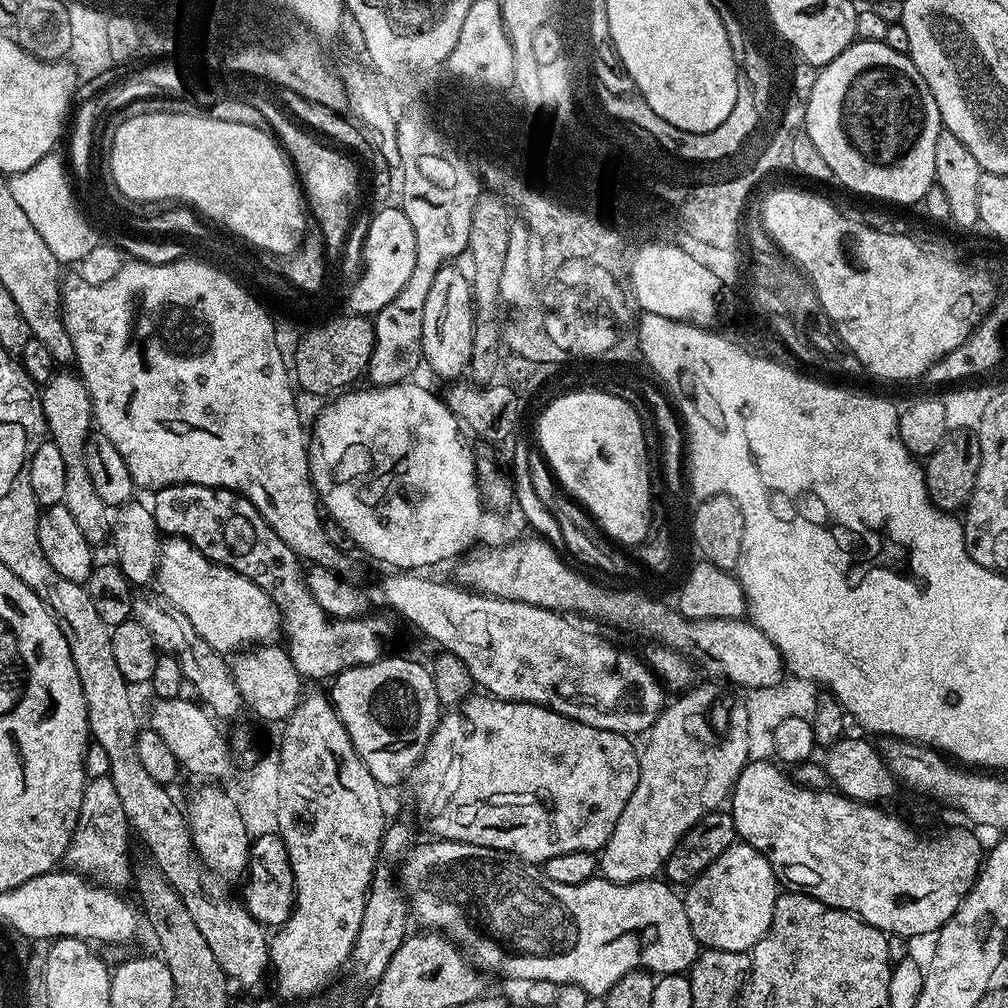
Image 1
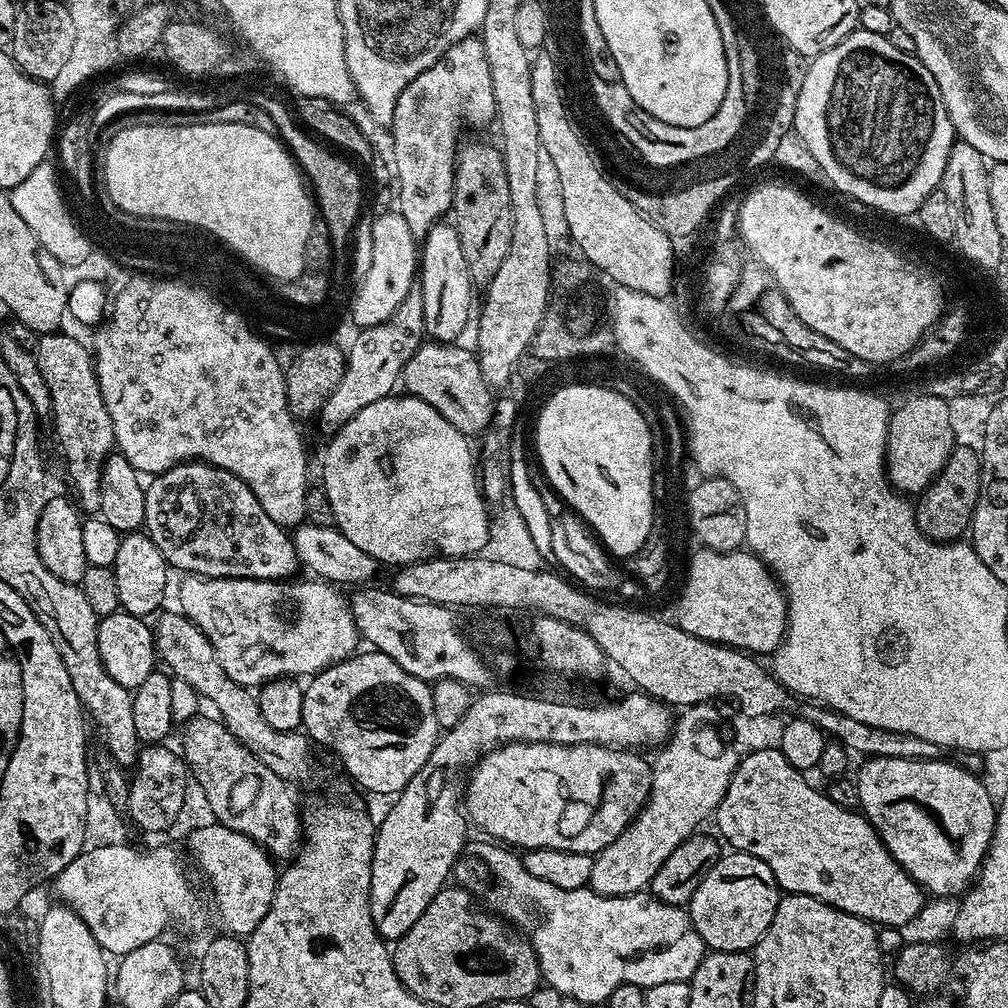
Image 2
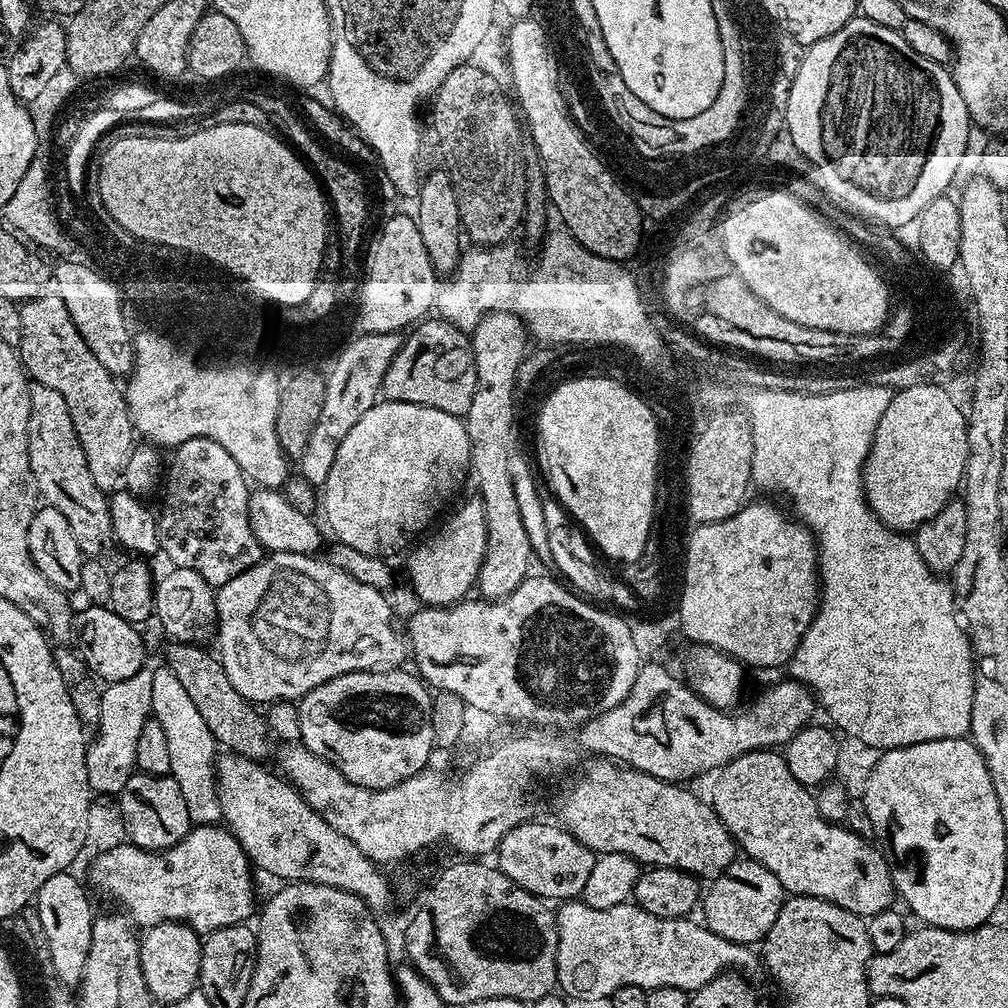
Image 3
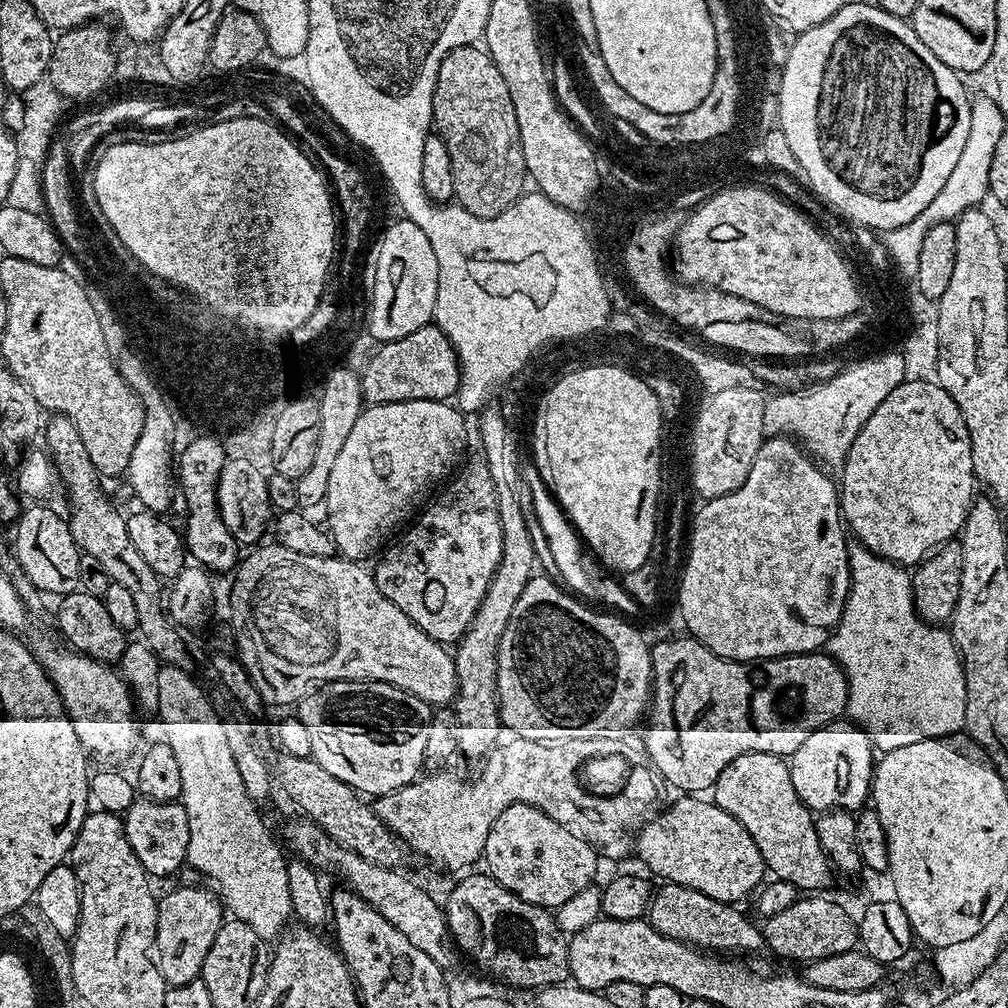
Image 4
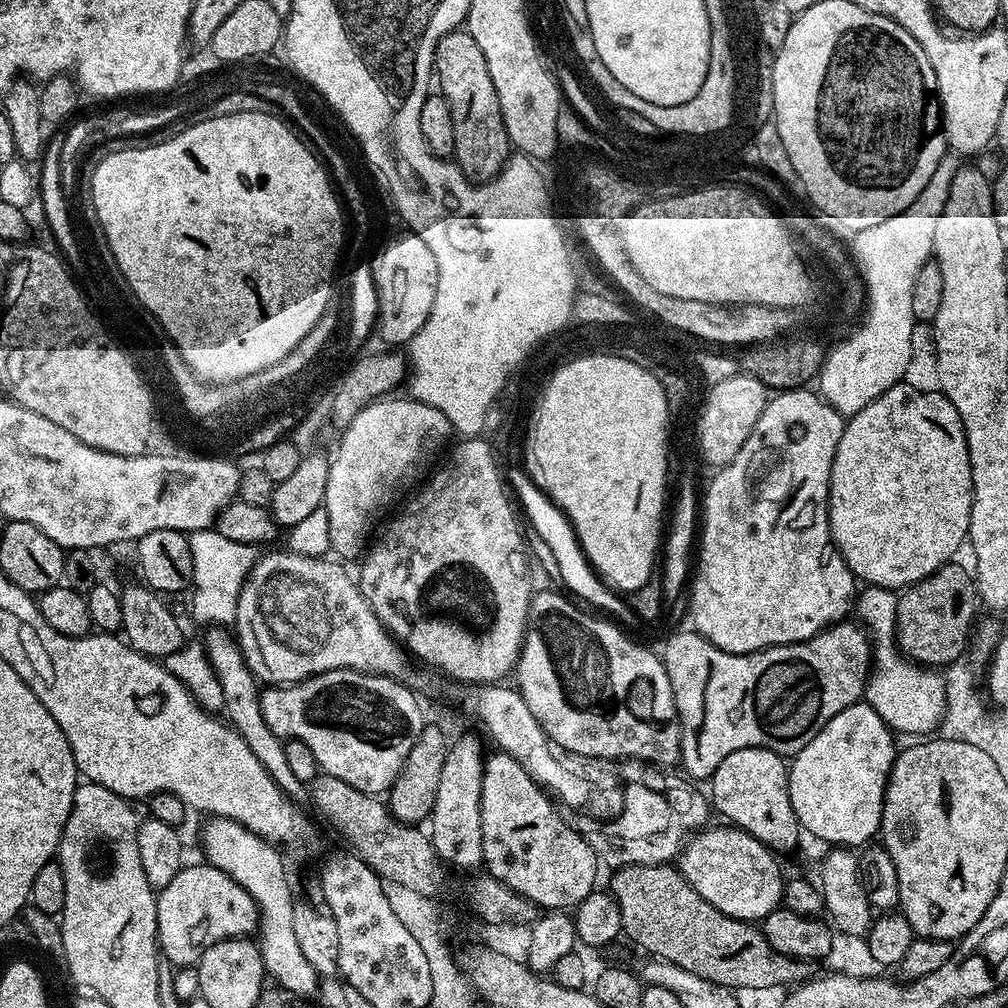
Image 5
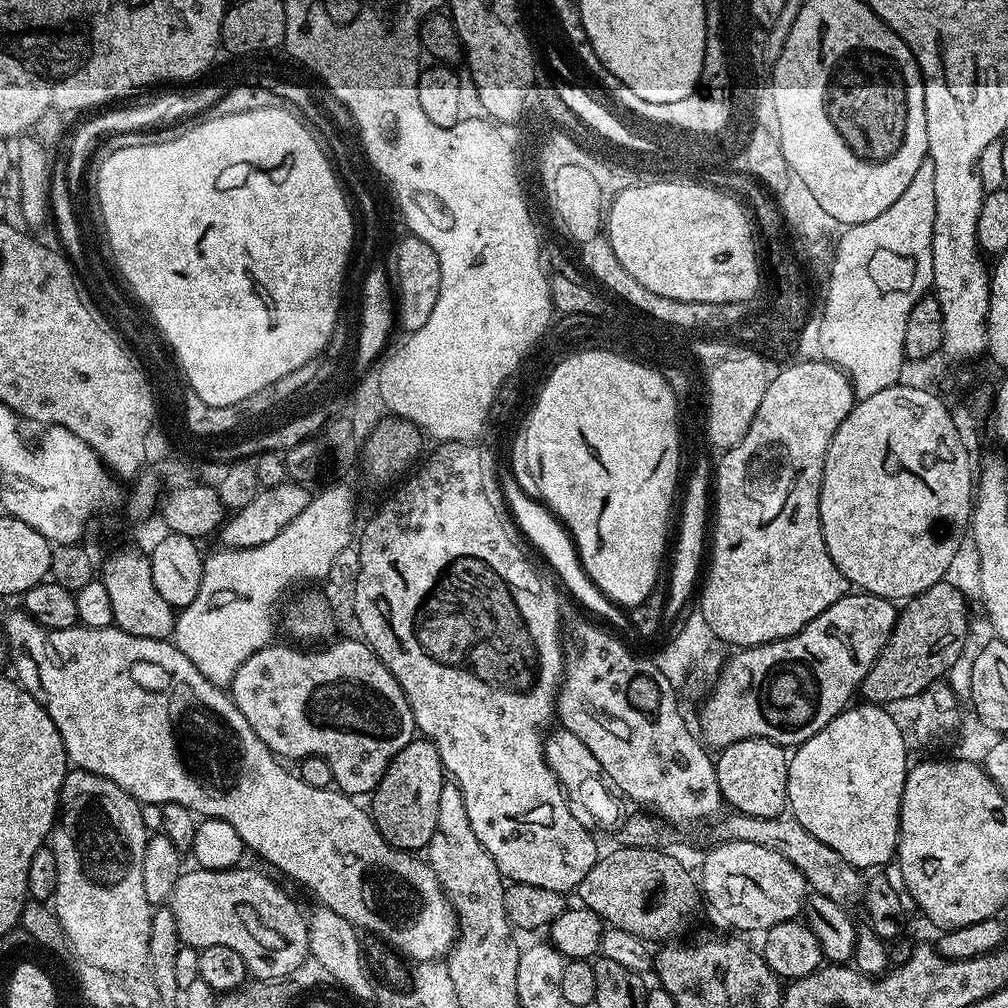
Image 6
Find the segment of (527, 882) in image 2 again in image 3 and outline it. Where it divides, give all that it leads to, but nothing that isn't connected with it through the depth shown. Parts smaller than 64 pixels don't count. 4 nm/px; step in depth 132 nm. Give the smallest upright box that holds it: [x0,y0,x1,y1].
[554,899,758,999]

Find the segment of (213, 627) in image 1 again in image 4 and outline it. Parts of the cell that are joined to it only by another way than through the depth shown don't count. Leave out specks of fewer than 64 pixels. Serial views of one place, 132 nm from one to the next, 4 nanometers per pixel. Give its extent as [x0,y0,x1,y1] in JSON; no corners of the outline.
[231,542,458,706]

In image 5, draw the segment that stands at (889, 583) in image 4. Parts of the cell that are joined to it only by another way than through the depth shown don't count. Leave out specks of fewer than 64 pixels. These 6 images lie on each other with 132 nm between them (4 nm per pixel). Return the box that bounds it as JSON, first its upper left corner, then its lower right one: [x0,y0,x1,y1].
[859,586,947,737]

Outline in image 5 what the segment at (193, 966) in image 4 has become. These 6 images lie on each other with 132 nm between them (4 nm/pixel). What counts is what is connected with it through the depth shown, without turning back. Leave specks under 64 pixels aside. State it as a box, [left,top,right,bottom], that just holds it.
[156,862,260,966]

